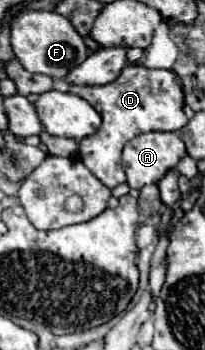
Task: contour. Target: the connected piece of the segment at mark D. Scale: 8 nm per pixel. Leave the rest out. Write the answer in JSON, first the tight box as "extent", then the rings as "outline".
{"extent":[71,65,187,189],"outline":[[[143,65],[125,67],[123,73],[107,85],[71,85],[71,93],[89,101],[101,115],[103,123],[97,133],[79,141],[79,155],[83,165],[109,189],[125,183],[121,151],[133,137],[149,131],[179,131],[187,125],[183,113],[185,95],[173,71],[147,69]]]}

